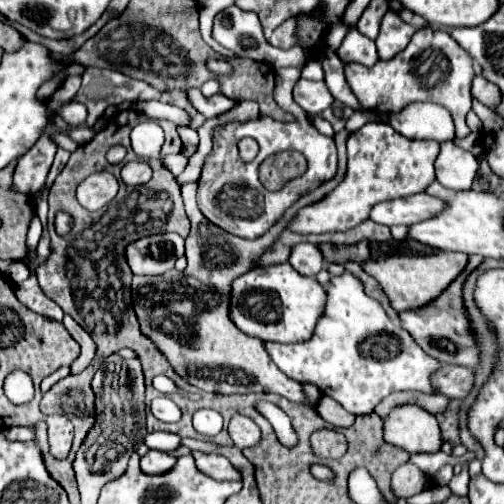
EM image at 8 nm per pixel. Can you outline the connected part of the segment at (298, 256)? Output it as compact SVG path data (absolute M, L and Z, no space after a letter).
M299 243L293 247L293 253L289 257L289 263L301 273L301 275L317 275L323 269L323 255L317 245L311 243Z

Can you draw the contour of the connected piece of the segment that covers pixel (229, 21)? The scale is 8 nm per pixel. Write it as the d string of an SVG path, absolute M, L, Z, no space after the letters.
M231 5L225 11L215 15L213 39L219 45L223 45L225 49L229 49L235 55L239 55L239 57L249 57L249 59L255 59L255 61L265 61L265 63L275 65L275 67L301 67L305 63L305 53L303 53L301 47L291 47L289 51L283 51L283 49L275 49L273 45L269 45L265 41L265 37L263 37L263 29L261 29L259 17L255 13L251 13L251 11L239 9L237 5Z

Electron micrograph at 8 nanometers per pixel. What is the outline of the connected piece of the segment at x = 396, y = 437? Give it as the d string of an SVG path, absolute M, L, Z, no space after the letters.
M399 405L385 419L385 439L411 453L441 451L443 437L435 415L417 405Z

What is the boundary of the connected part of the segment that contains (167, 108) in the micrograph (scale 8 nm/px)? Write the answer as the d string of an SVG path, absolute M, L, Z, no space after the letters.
M143 101L143 103L137 103L137 111L145 113L147 117L151 119L169 119L177 125L183 125L183 127L191 127L191 117L187 111L175 107L175 105L169 105L169 103L161 103L161 101Z

